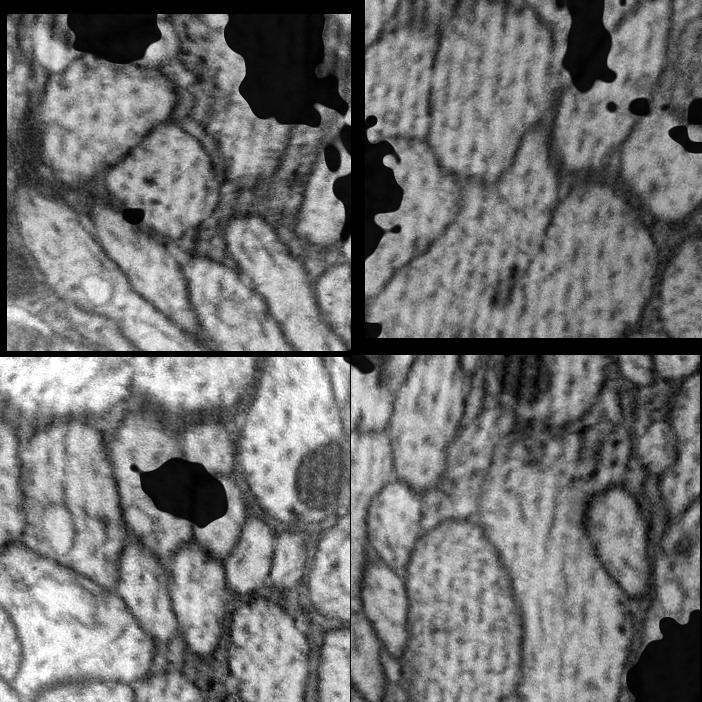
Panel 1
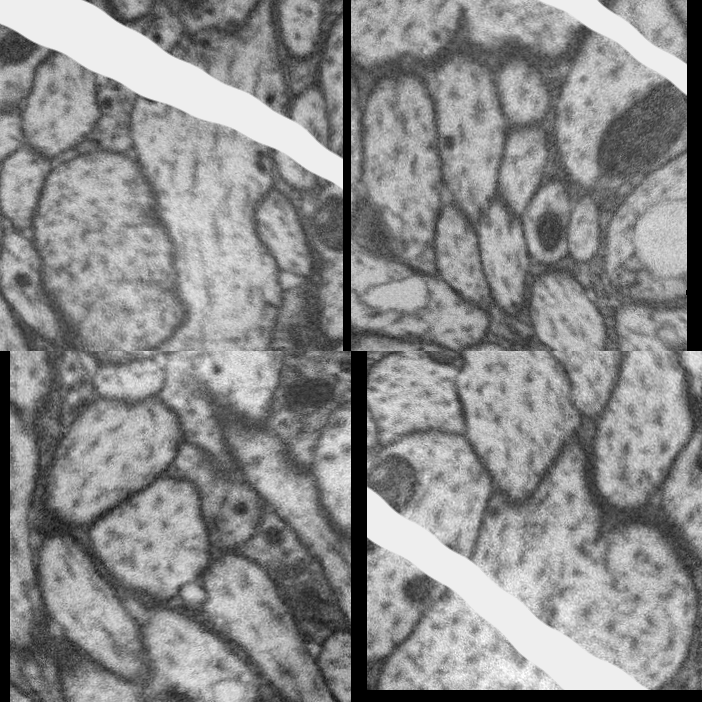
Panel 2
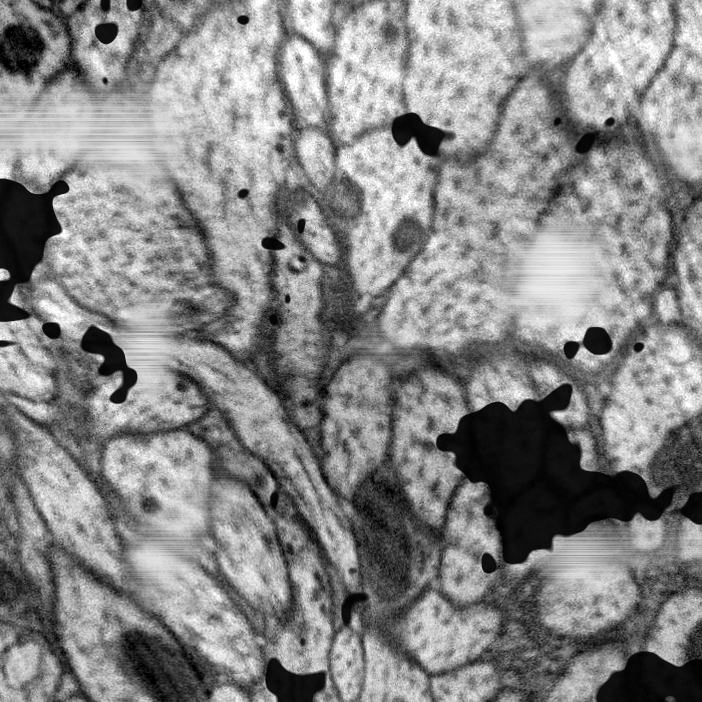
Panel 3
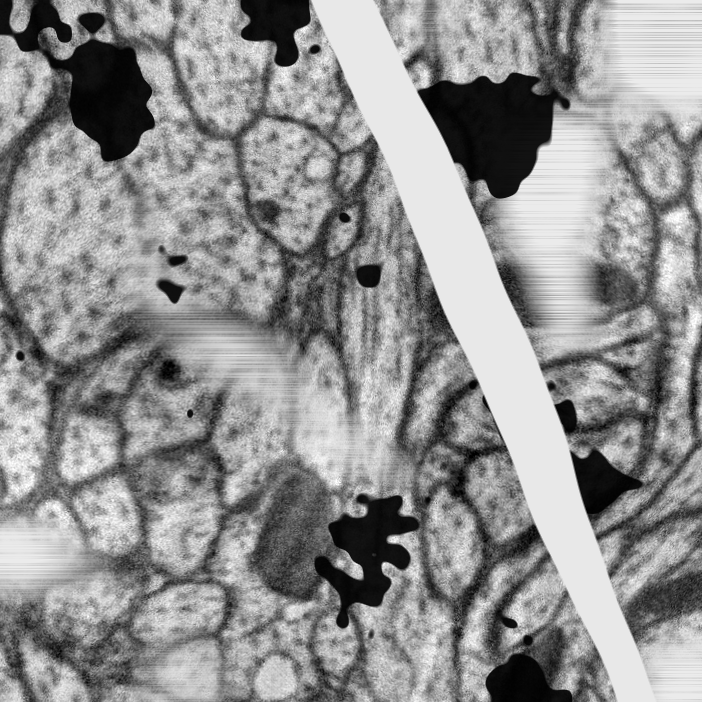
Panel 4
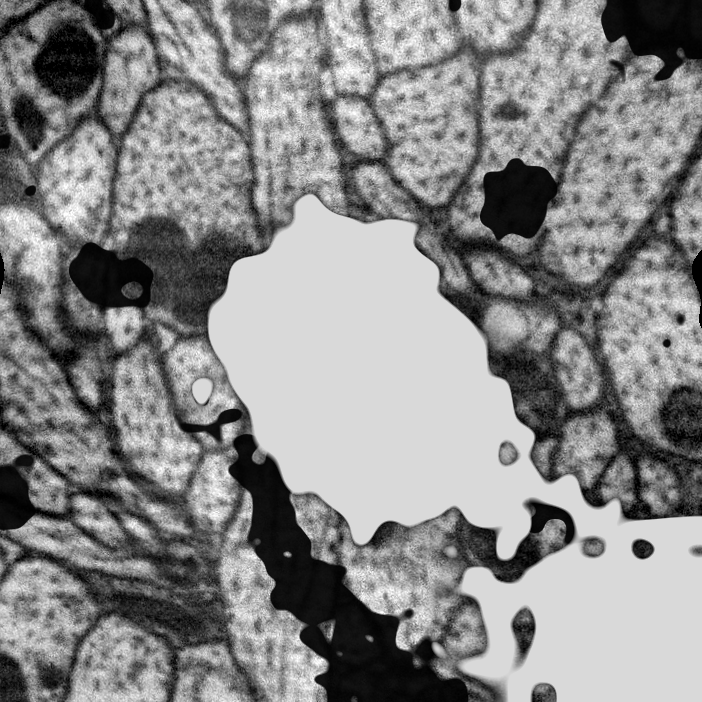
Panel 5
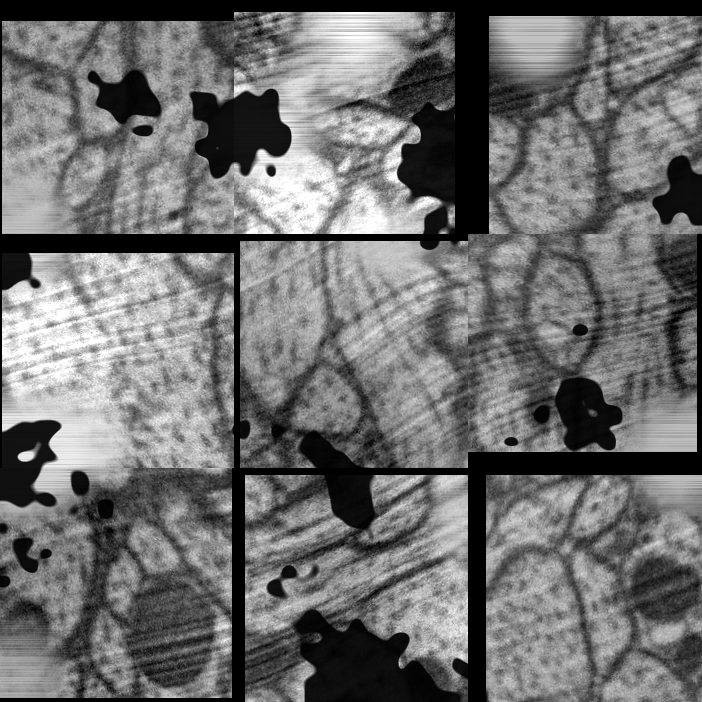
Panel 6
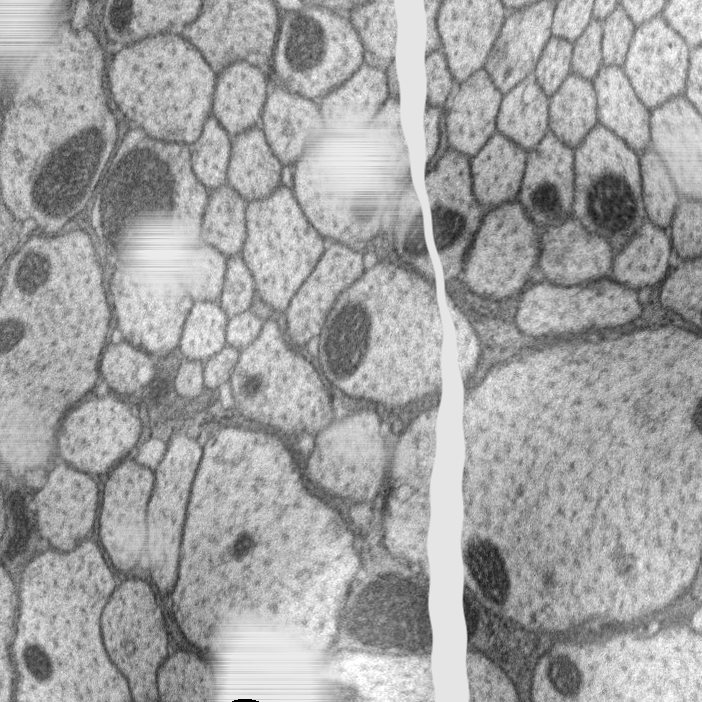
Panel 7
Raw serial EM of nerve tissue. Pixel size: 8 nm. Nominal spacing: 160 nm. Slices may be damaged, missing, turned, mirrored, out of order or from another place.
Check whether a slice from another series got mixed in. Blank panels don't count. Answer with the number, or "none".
7

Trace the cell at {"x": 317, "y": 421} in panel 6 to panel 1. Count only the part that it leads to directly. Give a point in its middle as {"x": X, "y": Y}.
{"x": 339, "y": 294}

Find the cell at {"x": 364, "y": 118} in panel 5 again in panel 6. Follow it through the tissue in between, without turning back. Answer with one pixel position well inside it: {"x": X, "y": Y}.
{"x": 87, "y": 171}

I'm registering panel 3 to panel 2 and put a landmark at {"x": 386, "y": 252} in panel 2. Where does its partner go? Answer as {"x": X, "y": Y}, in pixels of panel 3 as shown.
{"x": 389, "y": 572}

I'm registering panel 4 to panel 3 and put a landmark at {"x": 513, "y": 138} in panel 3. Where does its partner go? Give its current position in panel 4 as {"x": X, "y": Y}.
{"x": 174, "y": 143}

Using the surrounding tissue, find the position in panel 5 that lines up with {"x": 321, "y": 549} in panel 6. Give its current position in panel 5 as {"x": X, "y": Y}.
{"x": 149, "y": 528}

